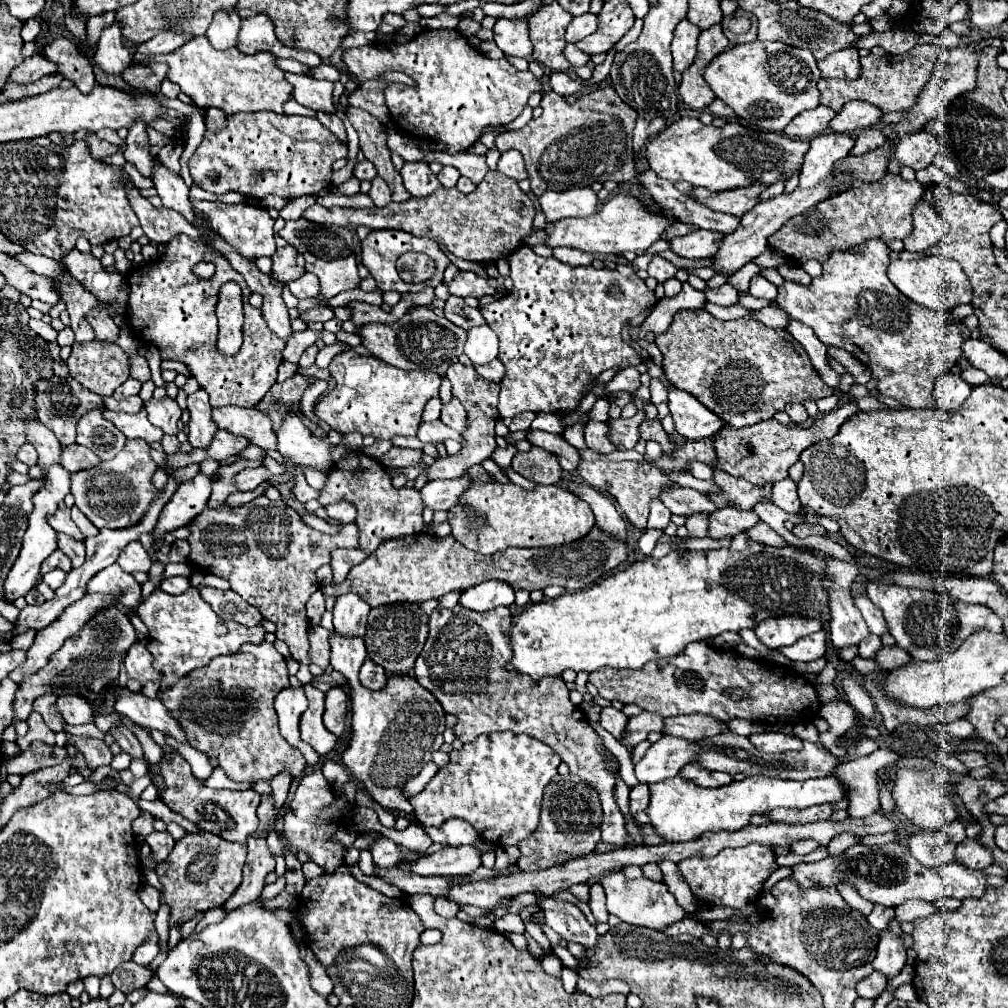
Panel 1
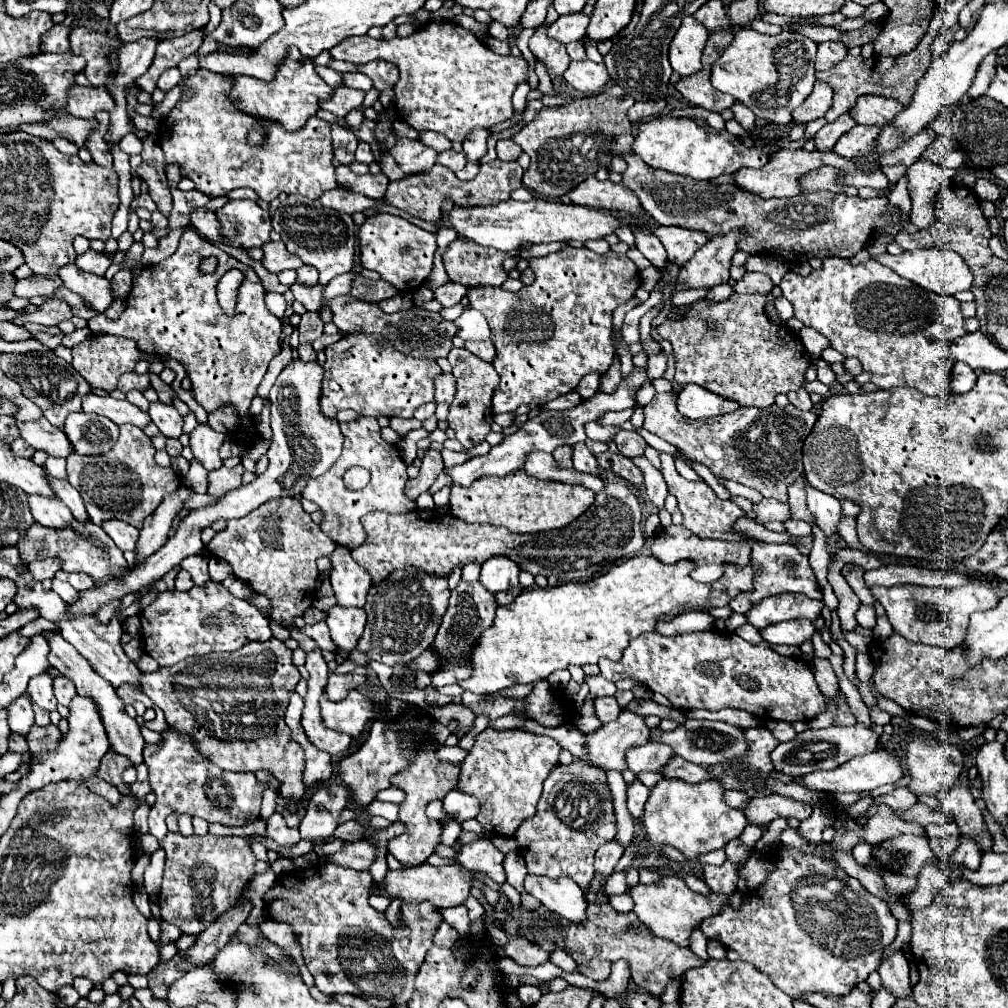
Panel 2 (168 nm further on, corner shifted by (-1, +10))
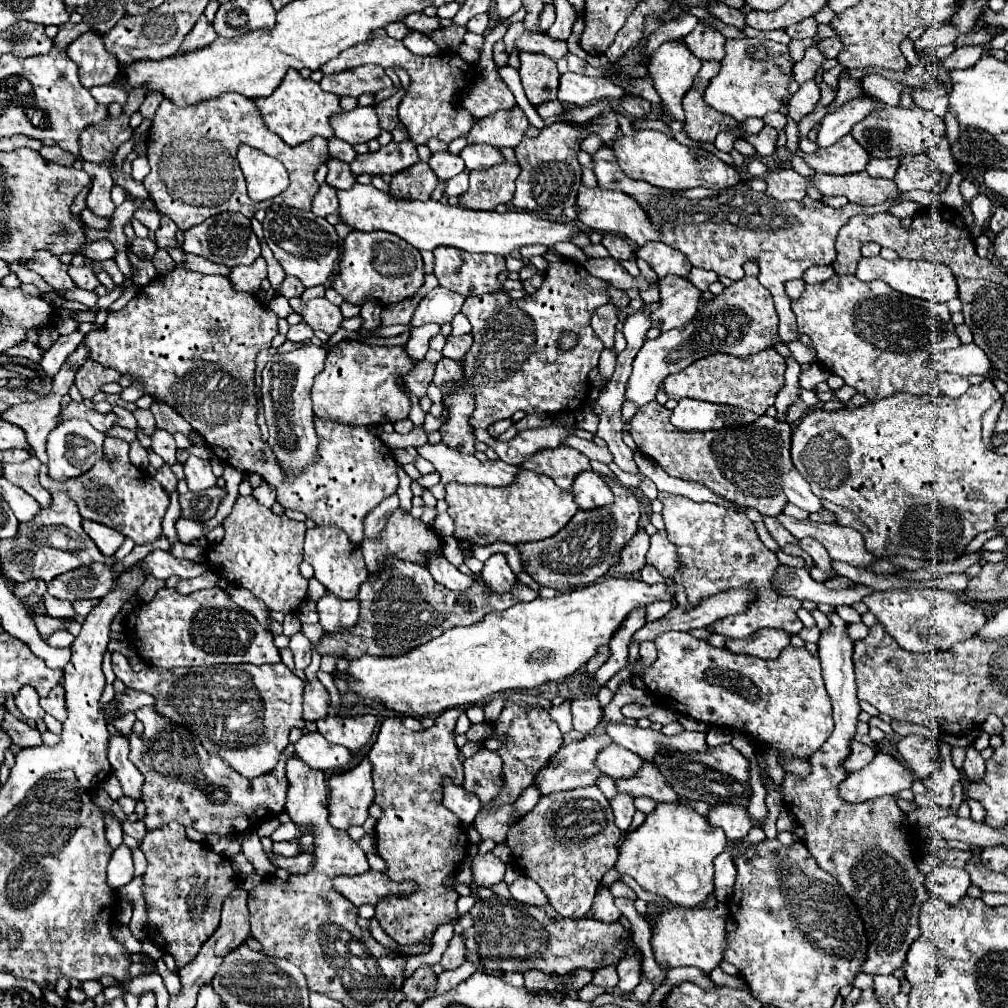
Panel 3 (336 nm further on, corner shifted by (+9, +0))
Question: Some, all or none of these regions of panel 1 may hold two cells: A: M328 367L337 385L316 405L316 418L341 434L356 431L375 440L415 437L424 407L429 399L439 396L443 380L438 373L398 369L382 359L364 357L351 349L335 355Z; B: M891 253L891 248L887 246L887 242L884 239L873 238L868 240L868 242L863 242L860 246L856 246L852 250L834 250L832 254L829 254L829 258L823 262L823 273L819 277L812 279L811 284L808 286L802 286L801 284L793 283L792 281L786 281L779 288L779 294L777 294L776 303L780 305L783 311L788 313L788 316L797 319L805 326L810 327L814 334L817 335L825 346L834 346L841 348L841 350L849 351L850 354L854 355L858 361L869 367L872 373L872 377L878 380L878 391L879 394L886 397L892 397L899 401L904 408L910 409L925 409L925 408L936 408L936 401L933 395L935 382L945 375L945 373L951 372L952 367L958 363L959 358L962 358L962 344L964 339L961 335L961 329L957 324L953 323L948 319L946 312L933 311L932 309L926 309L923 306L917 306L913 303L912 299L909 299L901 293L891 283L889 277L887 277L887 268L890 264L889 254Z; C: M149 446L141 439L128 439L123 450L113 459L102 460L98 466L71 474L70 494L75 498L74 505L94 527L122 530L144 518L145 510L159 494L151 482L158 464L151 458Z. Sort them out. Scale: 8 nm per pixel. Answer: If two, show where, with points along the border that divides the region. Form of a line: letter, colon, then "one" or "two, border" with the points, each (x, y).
A: one
B: one
C: one

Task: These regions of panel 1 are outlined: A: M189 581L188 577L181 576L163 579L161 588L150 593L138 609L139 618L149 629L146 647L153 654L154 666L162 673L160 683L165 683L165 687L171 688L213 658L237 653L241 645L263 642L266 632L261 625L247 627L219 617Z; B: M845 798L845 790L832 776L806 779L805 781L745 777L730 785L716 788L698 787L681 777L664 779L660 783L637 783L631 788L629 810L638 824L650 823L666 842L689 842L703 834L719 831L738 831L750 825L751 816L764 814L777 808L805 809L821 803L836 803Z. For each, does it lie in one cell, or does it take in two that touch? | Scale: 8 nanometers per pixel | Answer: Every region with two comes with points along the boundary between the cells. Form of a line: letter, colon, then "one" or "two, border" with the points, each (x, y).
A: two, border (190, 586), (179, 594), (166, 593), (160, 589)
B: two, border (649, 785), (649, 800), (645, 811), (650, 822)

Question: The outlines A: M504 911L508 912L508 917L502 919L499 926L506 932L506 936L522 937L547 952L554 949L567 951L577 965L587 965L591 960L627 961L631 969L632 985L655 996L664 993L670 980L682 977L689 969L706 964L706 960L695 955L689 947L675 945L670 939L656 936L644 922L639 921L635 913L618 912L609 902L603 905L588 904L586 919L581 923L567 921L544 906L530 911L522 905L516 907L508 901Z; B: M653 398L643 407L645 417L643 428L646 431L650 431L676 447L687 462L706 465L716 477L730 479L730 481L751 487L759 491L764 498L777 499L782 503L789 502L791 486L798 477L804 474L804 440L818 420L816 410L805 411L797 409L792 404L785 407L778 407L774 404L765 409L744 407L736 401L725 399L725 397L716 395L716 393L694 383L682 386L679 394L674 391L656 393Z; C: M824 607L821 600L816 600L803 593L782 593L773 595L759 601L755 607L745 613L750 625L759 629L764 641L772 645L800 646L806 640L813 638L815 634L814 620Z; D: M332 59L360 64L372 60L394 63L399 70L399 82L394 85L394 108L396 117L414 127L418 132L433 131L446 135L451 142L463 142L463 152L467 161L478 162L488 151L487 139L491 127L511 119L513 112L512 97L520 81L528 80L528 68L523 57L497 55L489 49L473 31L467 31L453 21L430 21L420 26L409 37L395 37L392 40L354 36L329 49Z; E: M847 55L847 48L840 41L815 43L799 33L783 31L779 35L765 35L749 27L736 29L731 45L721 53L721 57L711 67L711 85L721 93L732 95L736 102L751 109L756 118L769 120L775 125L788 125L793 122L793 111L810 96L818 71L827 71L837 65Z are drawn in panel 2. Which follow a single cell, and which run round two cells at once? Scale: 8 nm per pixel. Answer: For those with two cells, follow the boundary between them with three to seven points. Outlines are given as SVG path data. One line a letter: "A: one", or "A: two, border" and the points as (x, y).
A: one
B: two, border (677, 394), (676, 407), (687, 418), (708, 418), (730, 412), (741, 406)
C: two, border (812, 622), (808, 618), (794, 618), (781, 620), (759, 629)
D: two, border (490, 128), (475, 127), (464, 138), (463, 142)
E: two, border (817, 43), (816, 54), (813, 60), (816, 72)

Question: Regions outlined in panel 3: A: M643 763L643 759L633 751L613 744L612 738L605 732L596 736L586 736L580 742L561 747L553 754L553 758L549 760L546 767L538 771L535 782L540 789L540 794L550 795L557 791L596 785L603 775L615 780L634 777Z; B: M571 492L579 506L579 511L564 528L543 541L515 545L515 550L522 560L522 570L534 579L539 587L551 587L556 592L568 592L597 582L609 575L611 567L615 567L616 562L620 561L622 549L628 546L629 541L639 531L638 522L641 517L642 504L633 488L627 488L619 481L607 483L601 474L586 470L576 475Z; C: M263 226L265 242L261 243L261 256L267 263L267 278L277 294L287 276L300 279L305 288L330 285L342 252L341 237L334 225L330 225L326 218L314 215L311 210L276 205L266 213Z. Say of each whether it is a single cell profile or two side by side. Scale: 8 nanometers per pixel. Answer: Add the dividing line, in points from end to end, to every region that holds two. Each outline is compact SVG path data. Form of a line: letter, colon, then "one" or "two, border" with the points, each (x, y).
A: two, border (612, 744), (606, 746), (595, 756), (594, 762), (603, 774)
B: two, border (608, 483), (613, 496), (611, 502), (590, 509), (579, 509)
C: two, border (265, 241), (273, 257), (287, 275)

